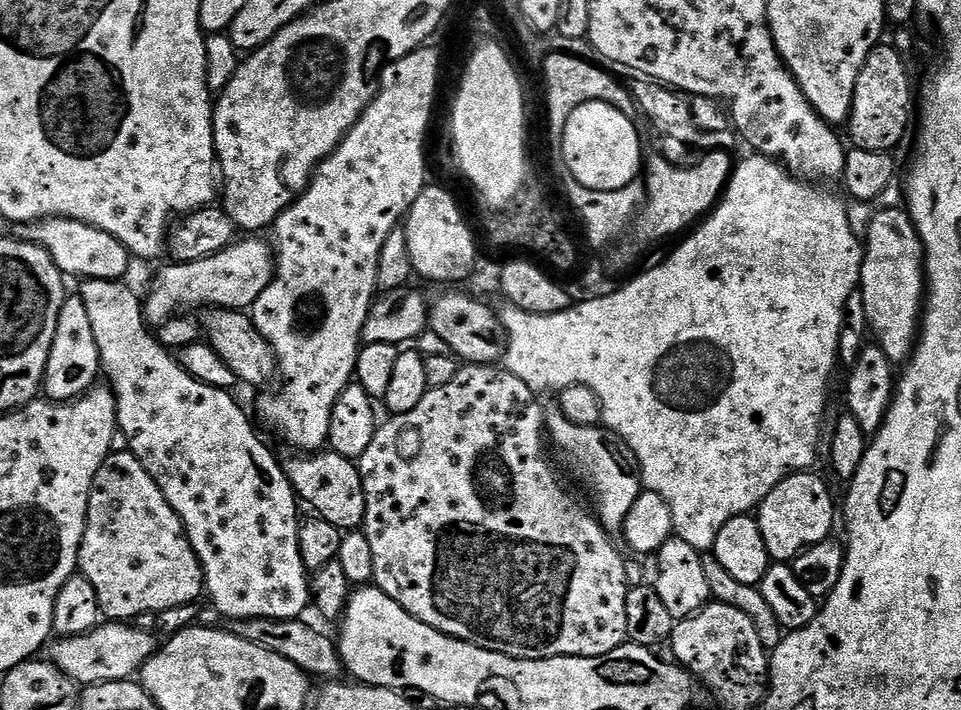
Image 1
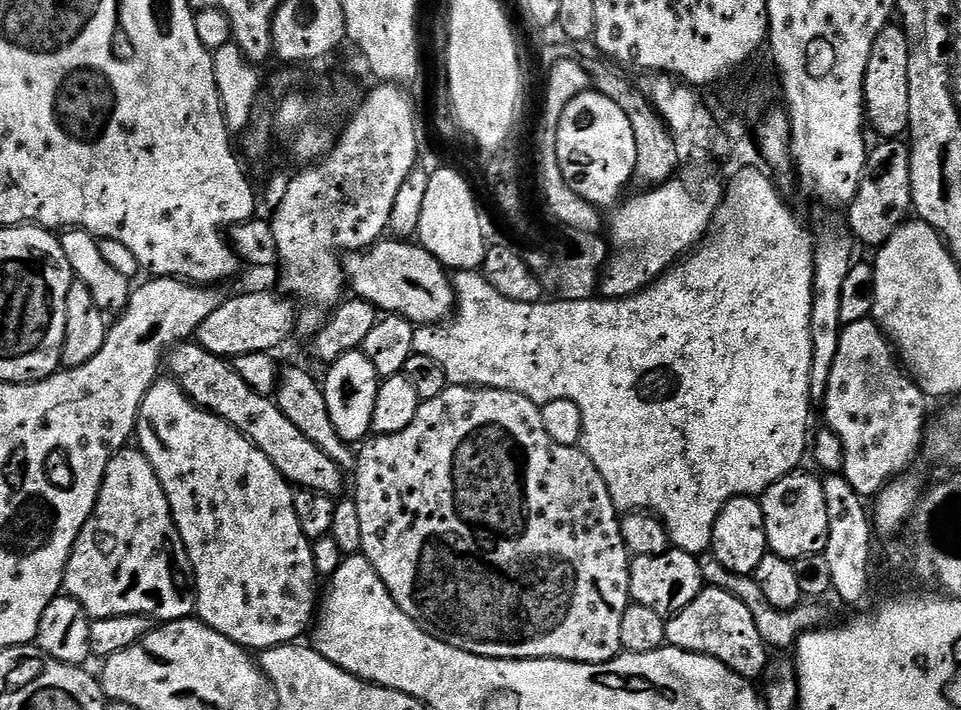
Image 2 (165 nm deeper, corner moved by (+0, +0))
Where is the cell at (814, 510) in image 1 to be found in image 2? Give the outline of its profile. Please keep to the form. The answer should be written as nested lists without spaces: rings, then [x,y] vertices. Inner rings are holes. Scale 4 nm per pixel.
[[[805,470],[791,472],[774,482],[763,493],[760,508],[764,512],[764,529],[769,553],[784,560],[797,562],[808,556],[819,556],[828,541],[828,511],[824,481],[818,475],[811,476]]]

